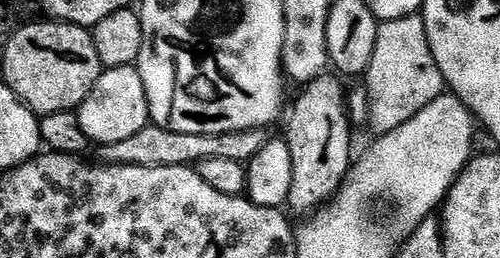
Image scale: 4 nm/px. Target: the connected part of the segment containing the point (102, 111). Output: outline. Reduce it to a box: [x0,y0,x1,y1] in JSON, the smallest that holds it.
[76,66,151,146]

